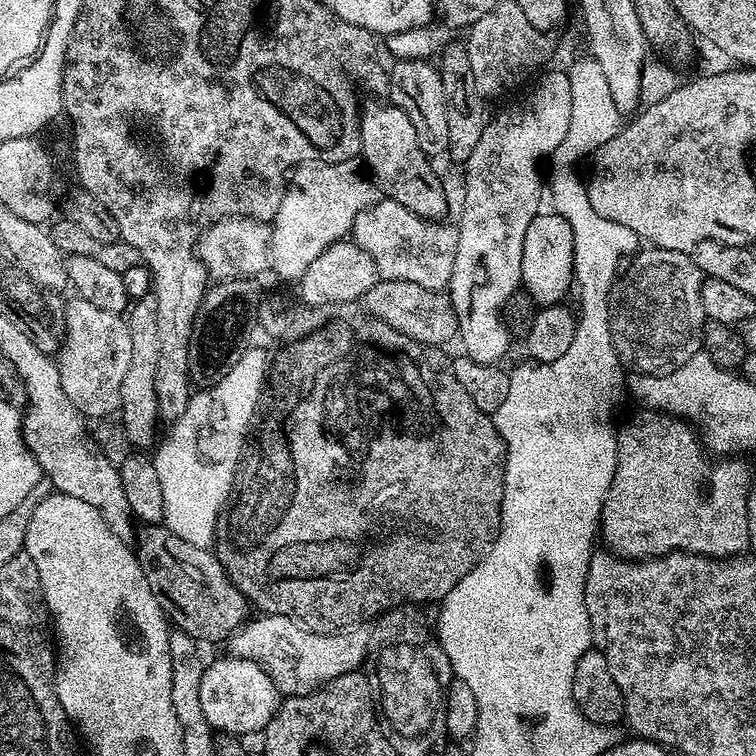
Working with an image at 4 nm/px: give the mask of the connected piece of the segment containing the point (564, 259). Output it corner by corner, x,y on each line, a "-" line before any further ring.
549,210
538,214
526,230
526,242
522,246
520,278
523,287
537,305
555,305
563,301
568,287
574,284
574,234
564,217

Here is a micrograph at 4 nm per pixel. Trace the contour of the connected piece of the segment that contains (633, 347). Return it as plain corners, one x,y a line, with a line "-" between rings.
651,246
645,249
645,252
637,251
627,261
626,267
617,275
608,295
612,349
621,361
624,359
628,364
652,363
657,364
657,369
671,370
701,351
702,329
706,317
700,301
700,288
704,285
706,277
700,273
698,266
694,266
691,255
687,252
662,250

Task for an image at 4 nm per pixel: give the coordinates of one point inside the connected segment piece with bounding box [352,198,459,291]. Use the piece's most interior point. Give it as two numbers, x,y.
394,236

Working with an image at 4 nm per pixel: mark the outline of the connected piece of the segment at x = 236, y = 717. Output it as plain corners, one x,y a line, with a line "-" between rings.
225,654
221,660
209,663
202,674
200,683
200,697
202,698
202,714
206,714
206,722
220,734
243,734
245,732
258,732
263,730
272,717
278,712
278,699
276,700
277,681
270,675
267,667
248,660
244,656

